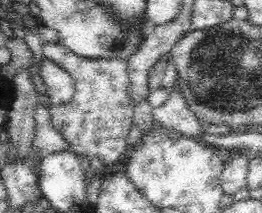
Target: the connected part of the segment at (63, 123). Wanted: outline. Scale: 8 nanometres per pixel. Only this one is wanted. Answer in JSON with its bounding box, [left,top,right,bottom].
[43,43,133,171]

